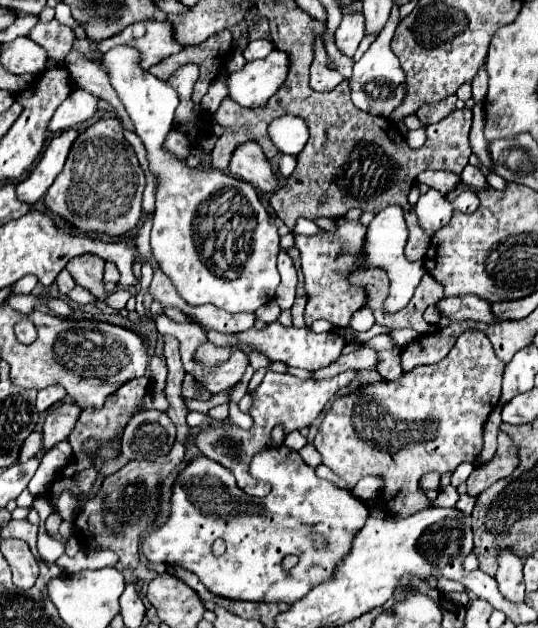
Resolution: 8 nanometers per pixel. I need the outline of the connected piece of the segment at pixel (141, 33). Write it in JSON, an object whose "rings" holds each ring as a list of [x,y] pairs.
{"rings":[[[139,21],[123,29],[119,35],[103,39],[97,43],[97,49],[101,53],[107,53],[111,47],[117,45],[131,45],[141,53],[143,69],[149,69],[151,65],[157,65],[161,59],[179,53],[183,45],[179,45],[173,39],[171,23],[163,21]]]}

